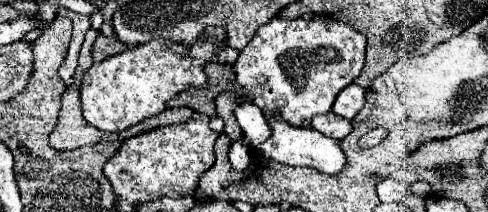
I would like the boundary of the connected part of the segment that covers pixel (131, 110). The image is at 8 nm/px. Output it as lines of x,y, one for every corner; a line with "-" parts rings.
208,26
202,36
212,44
222,48
216,52
212,60
190,58
190,46
178,44
172,40
150,40
146,44
138,44
130,50
124,50
116,56
100,64
92,64
82,76
80,84
80,100
82,100
82,114
86,122
102,132
122,132
146,118
158,116
166,110
166,102
176,94
188,88
206,88
208,76
204,72
208,62
218,64
236,64
238,50
224,46
226,30
222,26

